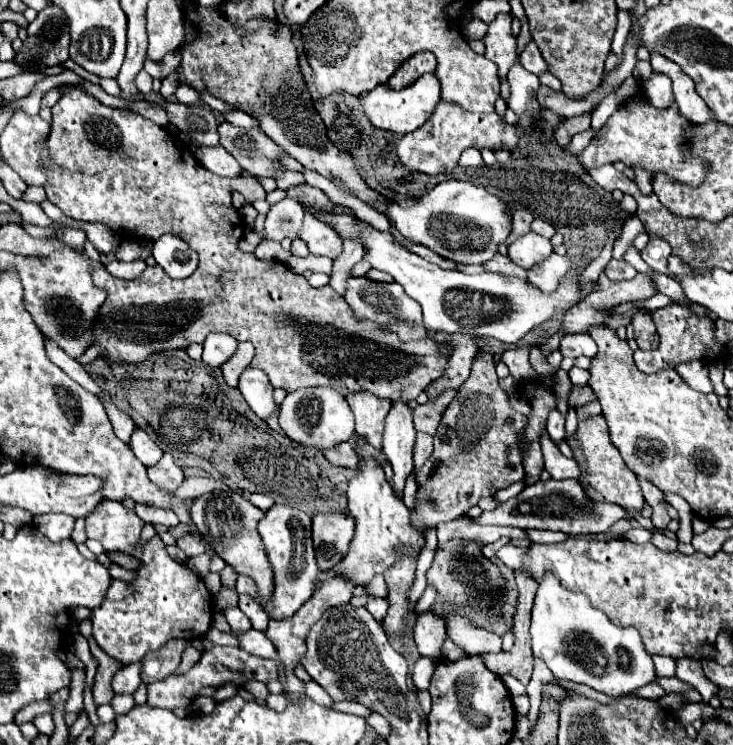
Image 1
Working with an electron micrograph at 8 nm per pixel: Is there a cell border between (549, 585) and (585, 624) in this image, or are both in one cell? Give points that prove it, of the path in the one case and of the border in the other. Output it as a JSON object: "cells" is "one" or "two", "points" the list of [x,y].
{"cells":"one","points":[[560,610]]}

